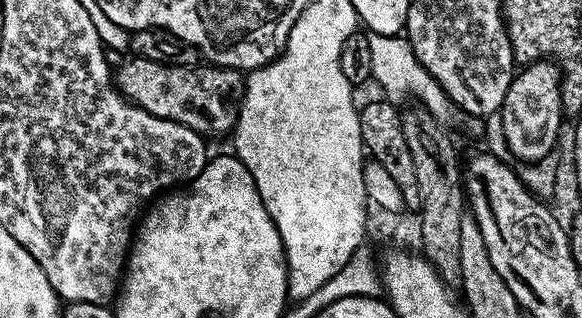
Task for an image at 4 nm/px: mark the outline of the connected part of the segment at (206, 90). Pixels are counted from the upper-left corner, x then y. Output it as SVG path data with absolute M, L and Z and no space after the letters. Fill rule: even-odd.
M128 57L128 60L119 68L118 66L114 71L114 86L121 95L124 96L128 102L134 104L136 107L140 107L146 113L150 113L154 117L159 119L169 119L175 123L181 123L186 125L191 131L200 132L201 136L209 137L208 135L224 135L235 128L238 117L240 116L240 103L244 100L244 89L246 86L246 79L243 74L239 71L232 71L229 67L213 67L211 65L197 65L194 67L167 67L162 65L158 61L150 61L149 59L142 59L139 57Z

